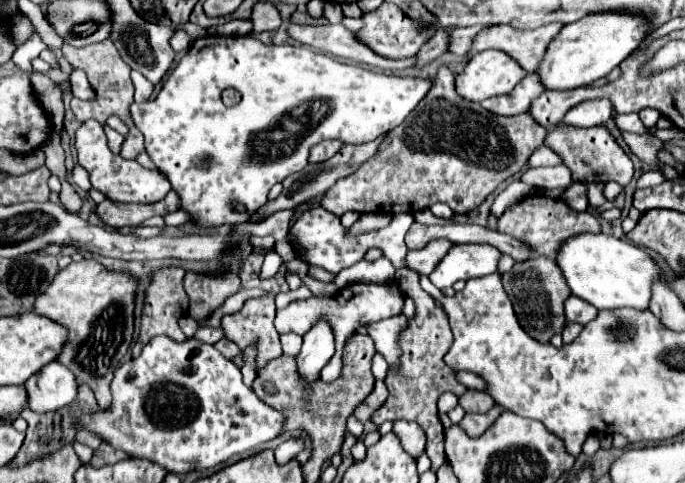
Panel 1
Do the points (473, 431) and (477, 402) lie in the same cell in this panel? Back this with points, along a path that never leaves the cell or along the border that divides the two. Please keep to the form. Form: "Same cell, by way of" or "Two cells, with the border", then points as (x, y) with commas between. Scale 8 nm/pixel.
Two cells, with the border (467, 414), (487, 413), (492, 407), (494, 407), (495, 404)

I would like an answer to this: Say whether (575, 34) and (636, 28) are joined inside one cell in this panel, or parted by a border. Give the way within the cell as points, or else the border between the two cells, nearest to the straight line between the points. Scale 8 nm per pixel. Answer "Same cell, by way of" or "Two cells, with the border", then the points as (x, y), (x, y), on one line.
Same cell, by way of (605, 28)

